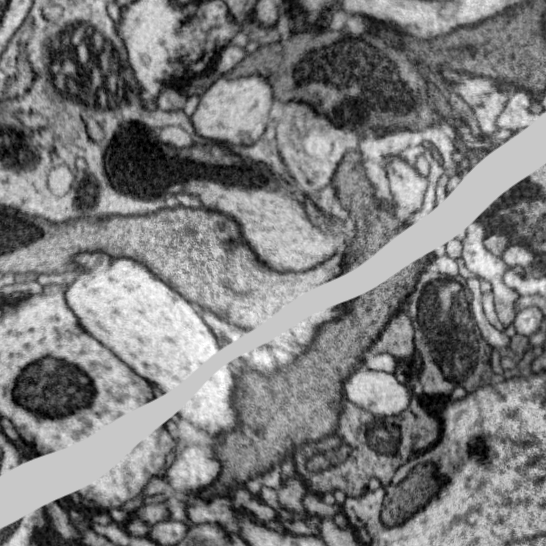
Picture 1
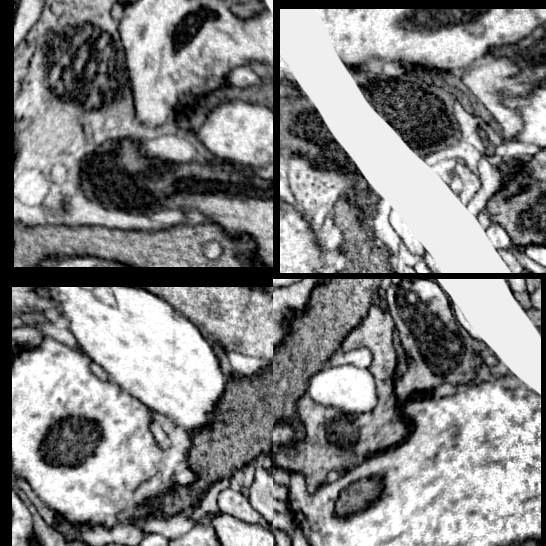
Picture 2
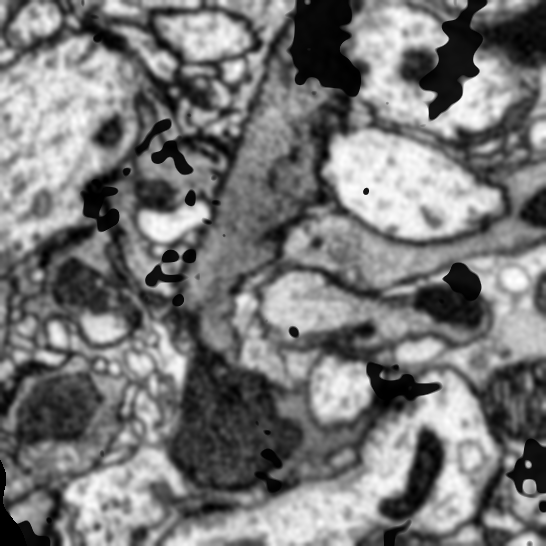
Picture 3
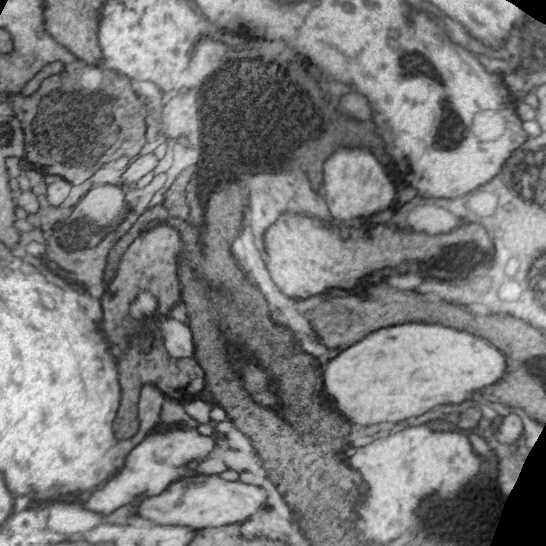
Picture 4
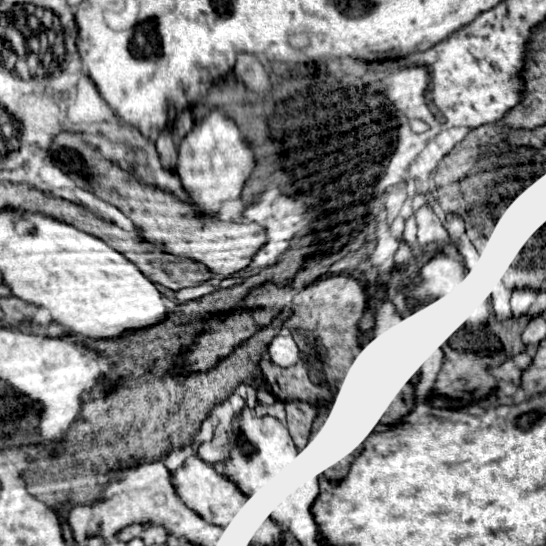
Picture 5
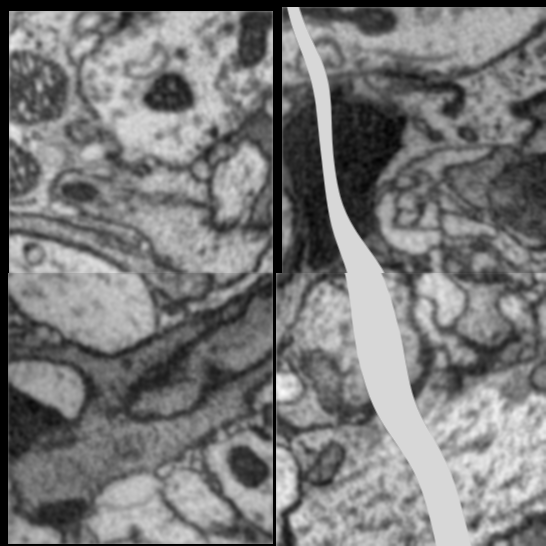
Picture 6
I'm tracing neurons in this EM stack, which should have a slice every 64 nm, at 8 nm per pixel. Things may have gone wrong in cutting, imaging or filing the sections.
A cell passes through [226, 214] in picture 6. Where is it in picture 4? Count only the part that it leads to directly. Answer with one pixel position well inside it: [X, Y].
[354, 185]

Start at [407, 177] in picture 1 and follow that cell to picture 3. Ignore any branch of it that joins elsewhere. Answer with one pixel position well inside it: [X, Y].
[143, 366]

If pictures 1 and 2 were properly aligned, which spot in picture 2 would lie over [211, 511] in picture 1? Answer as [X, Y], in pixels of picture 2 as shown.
[199, 516]

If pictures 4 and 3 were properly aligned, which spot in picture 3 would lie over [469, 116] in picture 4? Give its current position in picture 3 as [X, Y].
[450, 465]

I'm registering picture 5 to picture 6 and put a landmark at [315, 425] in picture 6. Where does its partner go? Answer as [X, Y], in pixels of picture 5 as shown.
[302, 391]

